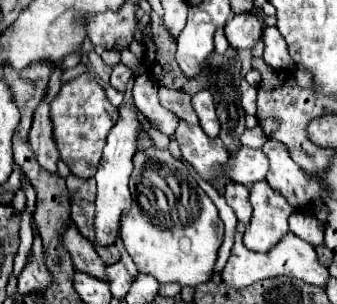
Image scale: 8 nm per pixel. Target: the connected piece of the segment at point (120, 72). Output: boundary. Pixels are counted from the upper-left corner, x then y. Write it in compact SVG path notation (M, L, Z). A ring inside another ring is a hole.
M118 62L118 64L116 64L114 68L112 68L112 76L110 76L110 84L112 84L112 86L114 86L116 90L124 92L130 80L132 80L132 70L130 70L128 66L124 66L122 62Z

